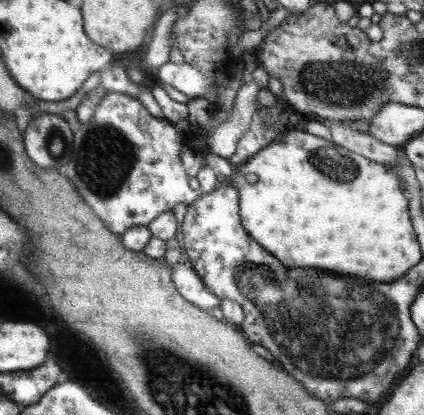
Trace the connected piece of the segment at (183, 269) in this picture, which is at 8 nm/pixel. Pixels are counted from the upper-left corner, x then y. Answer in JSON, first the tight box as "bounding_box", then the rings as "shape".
{"bounding_box":[170,251,220,312],"shape":[[[183,251],[178,263],[170,269],[170,274],[174,288],[182,299],[206,312],[218,307],[220,300],[206,290],[205,285],[192,269],[188,255]]]}

